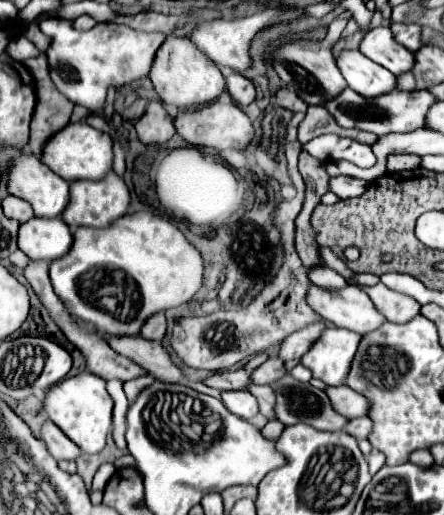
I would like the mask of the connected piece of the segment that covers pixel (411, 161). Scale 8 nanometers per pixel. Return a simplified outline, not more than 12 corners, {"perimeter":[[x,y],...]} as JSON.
{"perimeter":[[413,154],[389,157],[391,173],[411,171],[420,167],[421,158]]}

